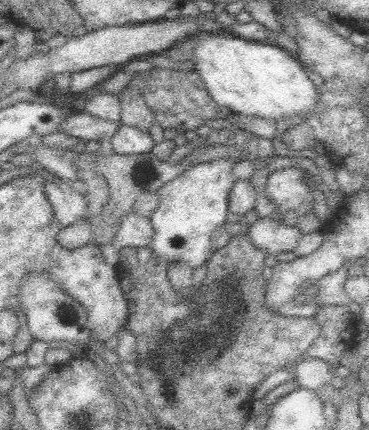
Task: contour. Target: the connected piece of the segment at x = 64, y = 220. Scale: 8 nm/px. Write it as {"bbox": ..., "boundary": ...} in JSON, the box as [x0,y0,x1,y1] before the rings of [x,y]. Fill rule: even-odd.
{"bbox":[45,179,88,228],"boundary":[[[64,179],[53,181],[47,180],[45,193],[59,225],[63,228],[79,220],[88,220],[88,199],[77,189],[77,185]]]}

